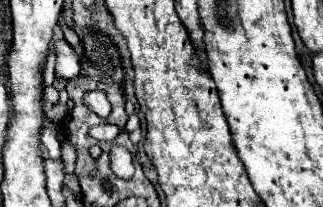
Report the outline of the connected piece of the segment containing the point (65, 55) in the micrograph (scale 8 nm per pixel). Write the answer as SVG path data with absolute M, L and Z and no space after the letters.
M53 40L51 50L57 52L55 76L59 76L63 80L73 80L75 76L81 74L81 60L75 56L75 52L71 50L71 46L65 40Z

